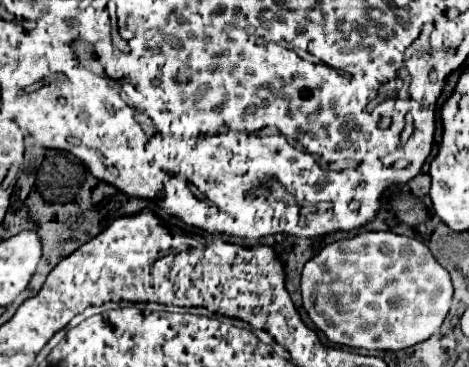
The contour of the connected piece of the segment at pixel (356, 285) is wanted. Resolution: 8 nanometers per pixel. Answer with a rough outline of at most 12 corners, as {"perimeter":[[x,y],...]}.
{"perimeter":[[382,231],[302,271],[328,341],[402,351],[450,311],[448,271]]}

